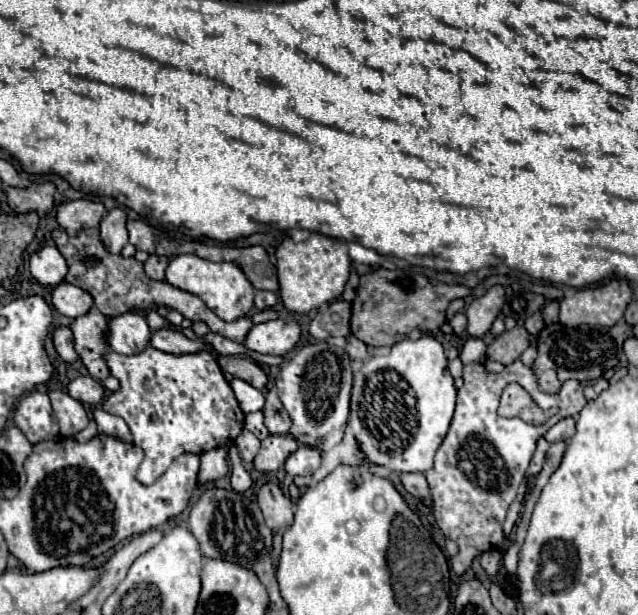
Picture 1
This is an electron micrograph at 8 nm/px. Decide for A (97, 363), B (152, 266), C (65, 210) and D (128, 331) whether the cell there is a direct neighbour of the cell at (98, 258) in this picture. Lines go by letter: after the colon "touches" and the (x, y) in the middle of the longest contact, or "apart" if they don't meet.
A: touches (101, 312)
B: touches (149, 276)
C: touches (78, 231)
D: touches (126, 312)

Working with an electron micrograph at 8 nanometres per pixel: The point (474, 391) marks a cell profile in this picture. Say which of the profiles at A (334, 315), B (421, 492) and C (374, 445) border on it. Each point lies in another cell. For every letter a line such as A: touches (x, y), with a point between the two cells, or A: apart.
A: apart
B: touches (428, 486)
C: touches (446, 433)

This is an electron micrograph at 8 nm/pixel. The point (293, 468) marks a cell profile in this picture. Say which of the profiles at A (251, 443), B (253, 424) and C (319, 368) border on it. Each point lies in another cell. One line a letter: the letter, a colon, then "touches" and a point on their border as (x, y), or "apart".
A: apart
B: apart
C: touches (310, 446)

